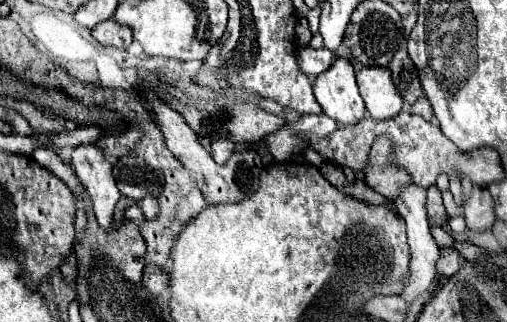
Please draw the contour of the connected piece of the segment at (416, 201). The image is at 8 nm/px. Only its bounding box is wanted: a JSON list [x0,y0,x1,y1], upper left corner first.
[393,182,439,304]

